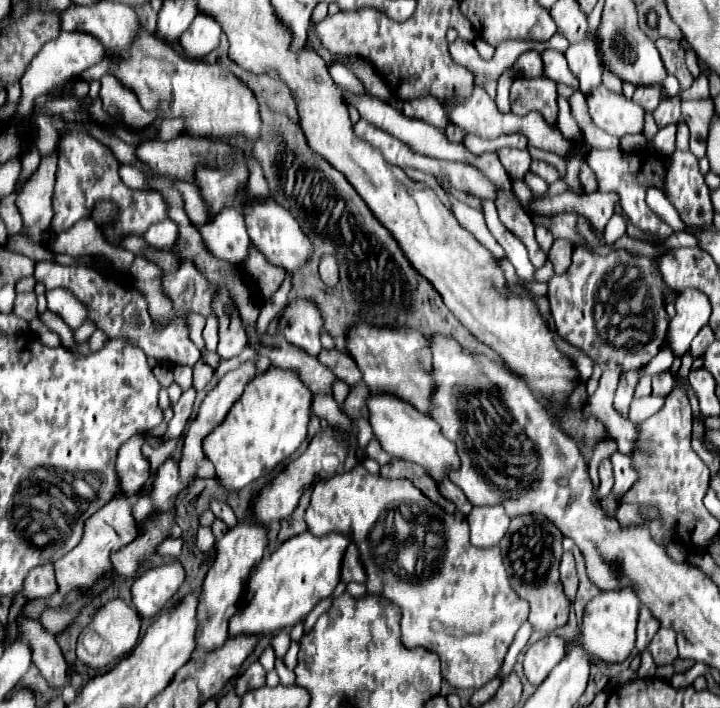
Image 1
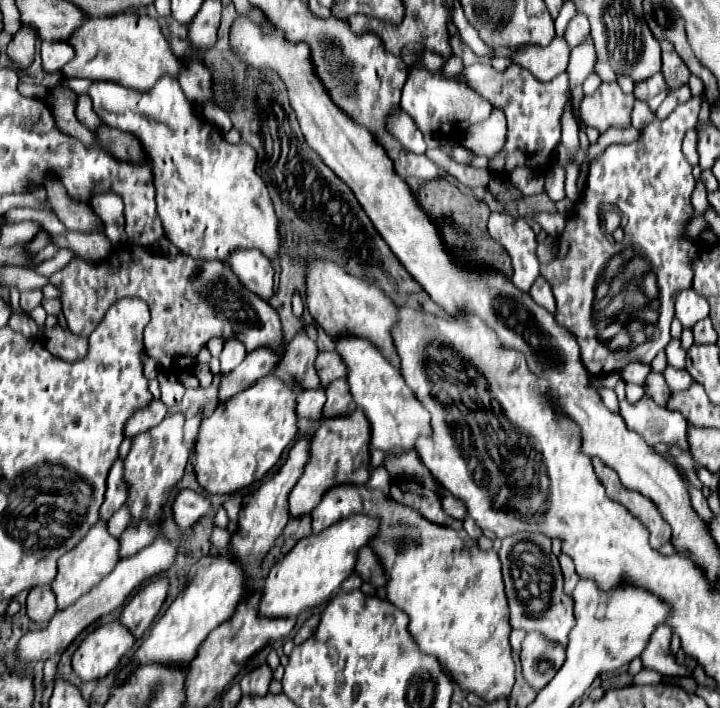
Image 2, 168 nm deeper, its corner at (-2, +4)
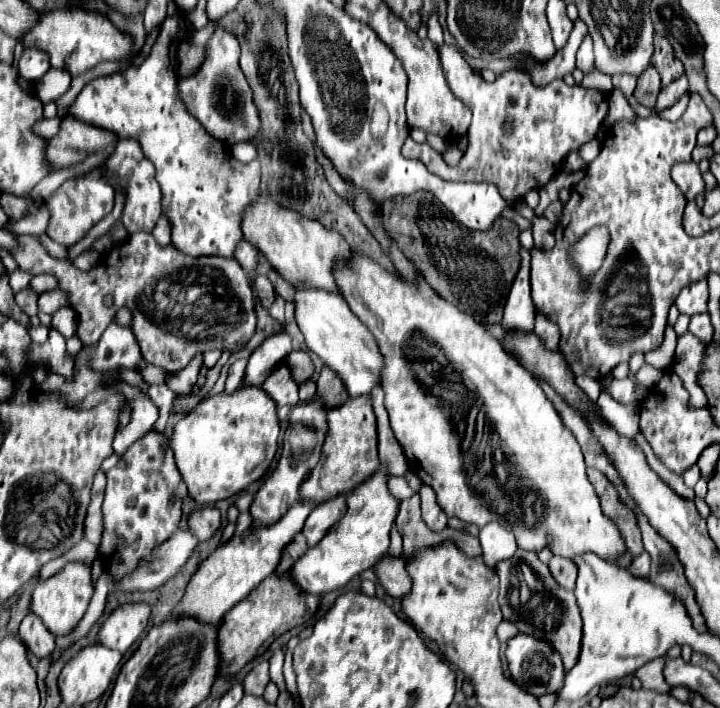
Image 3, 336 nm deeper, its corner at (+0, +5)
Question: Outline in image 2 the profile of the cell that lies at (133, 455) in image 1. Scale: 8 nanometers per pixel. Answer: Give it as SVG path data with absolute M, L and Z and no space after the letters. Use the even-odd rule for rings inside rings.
M118 458L110 468L106 500L100 508L100 518L102 520L108 520L126 502L126 482L122 482L122 466L124 466L124 460Z

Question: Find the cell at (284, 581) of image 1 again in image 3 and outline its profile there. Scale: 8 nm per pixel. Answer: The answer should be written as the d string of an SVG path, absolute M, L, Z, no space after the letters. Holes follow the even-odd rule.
M378 467L378 471L370 477L370 481L364 481L360 489L354 489L350 495L346 495L348 511L346 515L330 527L326 537L316 545L310 547L302 559L298 559L290 571L290 577L306 591L314 595L324 595L334 589L344 587L350 579L358 577L362 571L370 569L384 557L384 553L390 547L390 533L396 521L396 509L398 499L388 491L388 469Z

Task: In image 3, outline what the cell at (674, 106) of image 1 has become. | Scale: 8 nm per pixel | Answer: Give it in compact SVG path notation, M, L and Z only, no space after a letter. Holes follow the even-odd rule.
M680 75L676 81L672 81L670 85L662 87L662 91L658 95L656 109L668 109L668 107L672 107L686 91L688 91L688 79L686 79L686 75Z

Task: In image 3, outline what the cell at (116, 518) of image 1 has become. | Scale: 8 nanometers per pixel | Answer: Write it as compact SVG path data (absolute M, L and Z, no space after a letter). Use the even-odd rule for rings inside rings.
M68 563L62 573L46 581L40 581L36 585L30 599L30 613L40 617L40 621L44 621L44 627L50 629L54 637L62 637L74 631L74 627L78 625L78 621L88 609L92 593L94 593L94 587L90 581L90 569L82 563Z

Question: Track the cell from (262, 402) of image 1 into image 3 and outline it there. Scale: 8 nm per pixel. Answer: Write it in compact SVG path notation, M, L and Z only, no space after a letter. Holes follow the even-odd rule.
M242 387L236 389L232 395L218 393L206 397L204 403L200 403L196 409L192 409L184 419L180 419L172 427L170 445L190 497L198 505L212 505L220 499L228 499L244 491L252 481L260 479L266 473L268 465L276 455L278 435L280 435L280 425L276 417L276 403L260 387Z

